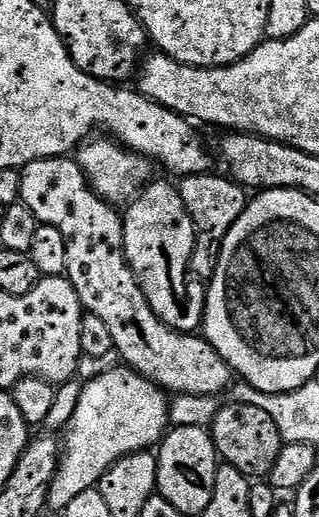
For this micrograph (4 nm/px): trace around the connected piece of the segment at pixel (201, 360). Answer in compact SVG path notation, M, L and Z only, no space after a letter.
M63 156L36 160L20 169L20 173L20 203L26 204L40 224L55 226L55 230L63 234L67 242L67 278L79 294L82 309L88 315L99 318L106 324L116 355L118 357L121 355L125 359L122 361L128 367L166 393L179 396L195 394L215 397L220 397L221 392L228 393L234 383L235 373L205 341L204 335L176 332L157 317L155 310L151 310L125 257L125 225L122 213L92 188L78 161Z

